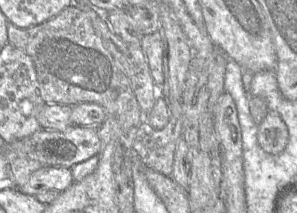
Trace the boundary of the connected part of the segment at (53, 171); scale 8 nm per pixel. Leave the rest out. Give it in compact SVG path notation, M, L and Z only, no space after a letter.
M43 167L32 173L28 181L17 189L23 194L35 196L46 190L63 192L73 183L70 168Z

